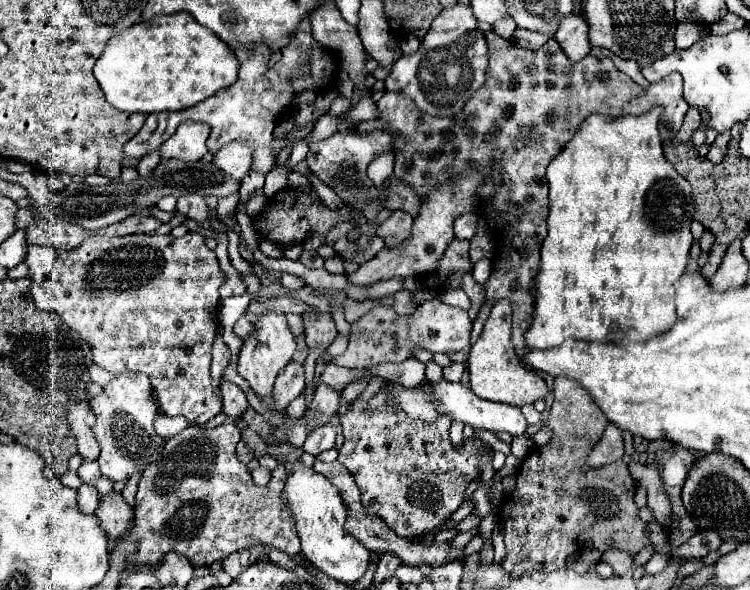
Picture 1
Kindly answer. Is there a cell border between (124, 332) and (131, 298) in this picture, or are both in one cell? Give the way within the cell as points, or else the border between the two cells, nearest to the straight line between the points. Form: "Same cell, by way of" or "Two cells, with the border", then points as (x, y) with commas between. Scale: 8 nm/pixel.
Same cell, by way of (118, 321)

